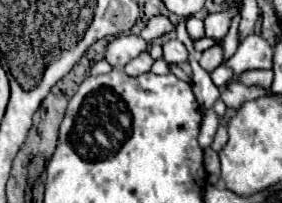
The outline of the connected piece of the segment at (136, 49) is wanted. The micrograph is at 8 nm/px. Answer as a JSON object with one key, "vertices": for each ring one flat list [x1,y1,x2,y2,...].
{"vertices":[[121,35,117,39,113,39,107,49,105,49,105,61,111,67,123,69,131,59,135,59,137,55,141,55,143,51,147,51,147,41,143,41,139,35]]}

